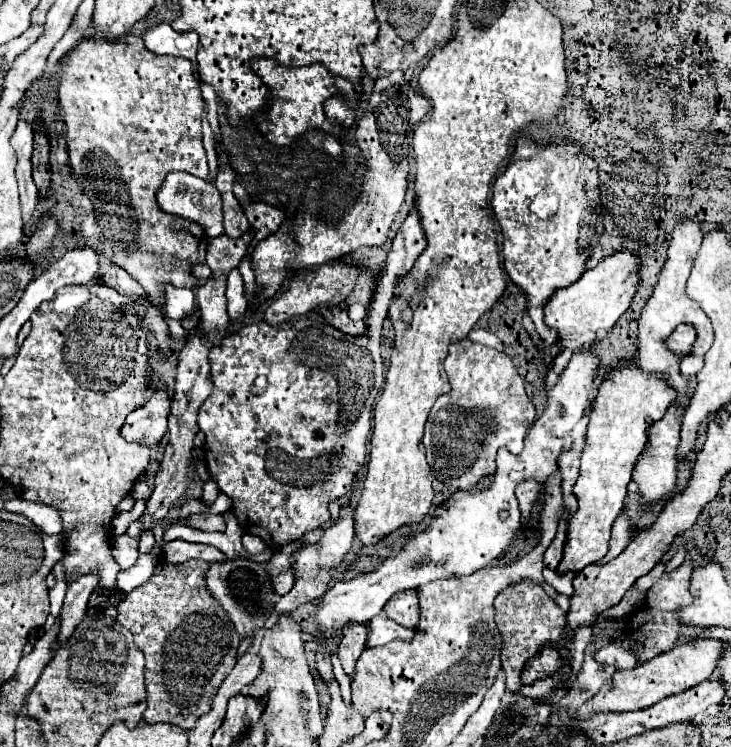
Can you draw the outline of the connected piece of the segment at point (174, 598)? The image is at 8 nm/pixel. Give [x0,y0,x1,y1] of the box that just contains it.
[116,559,240,731]

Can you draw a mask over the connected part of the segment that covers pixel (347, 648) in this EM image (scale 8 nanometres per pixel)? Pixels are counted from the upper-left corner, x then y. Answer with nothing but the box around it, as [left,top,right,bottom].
[338,625,366,681]

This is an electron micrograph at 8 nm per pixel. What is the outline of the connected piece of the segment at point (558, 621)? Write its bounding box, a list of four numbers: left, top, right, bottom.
[494,579,572,709]

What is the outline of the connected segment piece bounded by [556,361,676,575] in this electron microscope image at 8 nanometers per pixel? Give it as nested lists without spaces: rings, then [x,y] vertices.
[[[620,361],[600,385],[590,411],[580,479],[574,487],[578,511],[568,521],[564,557],[556,569],[560,575],[566,571],[580,573],[586,565],[600,561],[608,553],[610,527],[622,513],[634,465],[648,443],[648,427],[664,417],[674,399],[676,391],[672,391],[662,375],[648,375],[634,361]]]

